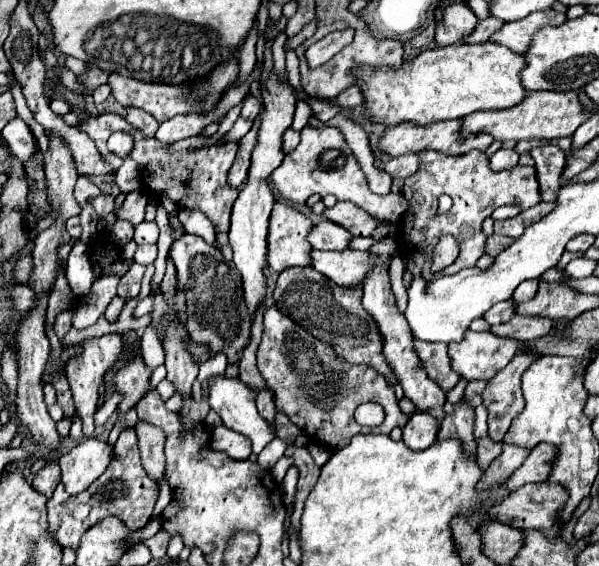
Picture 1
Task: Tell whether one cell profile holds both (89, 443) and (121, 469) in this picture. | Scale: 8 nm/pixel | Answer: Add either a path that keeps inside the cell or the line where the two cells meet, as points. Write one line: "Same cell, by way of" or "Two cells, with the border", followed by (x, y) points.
Two cells, with the border (61, 481), (64, 483), (64, 488), (68, 491), (68, 494), (81, 494), (111, 466), (114, 448)

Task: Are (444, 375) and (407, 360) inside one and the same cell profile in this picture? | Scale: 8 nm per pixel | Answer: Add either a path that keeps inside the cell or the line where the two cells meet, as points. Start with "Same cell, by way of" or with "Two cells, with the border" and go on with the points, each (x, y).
Two cells, with the border (413, 337), (413, 349), (418, 355), (424, 370), (445, 393)

